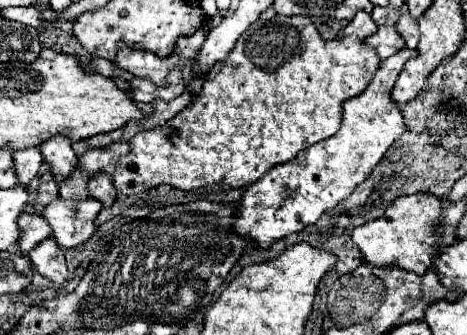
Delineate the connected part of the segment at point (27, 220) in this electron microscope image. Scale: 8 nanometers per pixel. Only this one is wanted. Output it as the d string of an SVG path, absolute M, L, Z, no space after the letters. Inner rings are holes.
M22 213L18 219L18 225L22 227L22 235L18 239L18 245L22 249L22 253L26 255L34 245L38 245L42 239L52 235L52 227L46 223L46 219L42 219L42 215L30 215L30 213Z

